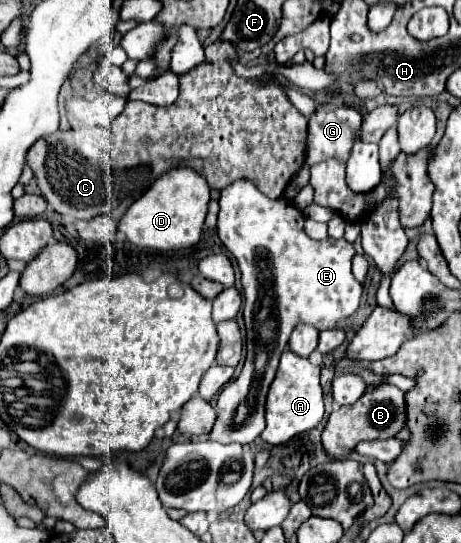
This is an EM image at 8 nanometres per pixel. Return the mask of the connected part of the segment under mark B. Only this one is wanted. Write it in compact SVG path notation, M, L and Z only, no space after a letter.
M381 385L375 391L367 391L363 393L363 397L353 405L353 407L339 407L329 415L329 421L323 429L321 441L323 447L327 449L329 455L339 457L345 455L349 451L353 451L353 447L359 441L365 439L389 439L395 433L399 433L405 425L405 399L403 399L403 391L393 387L393 385Z

